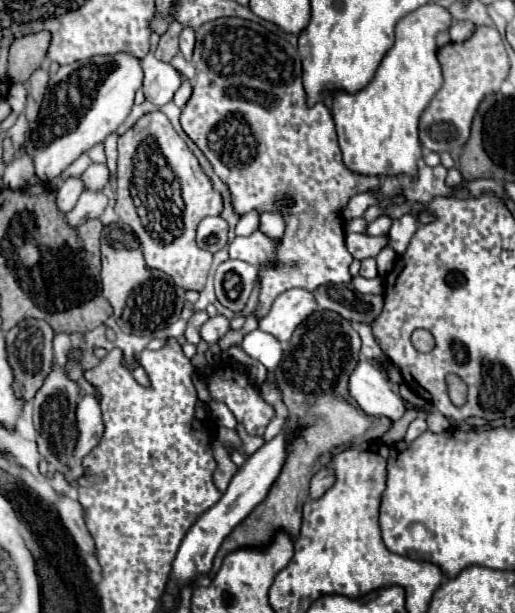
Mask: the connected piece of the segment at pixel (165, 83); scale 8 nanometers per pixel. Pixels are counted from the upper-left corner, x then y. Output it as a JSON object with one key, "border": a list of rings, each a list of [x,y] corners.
{"border":[[[152,32],[150,51],[147,57],[141,59],[141,63],[143,63],[143,73],[145,73],[145,79],[143,79],[145,99],[151,101],[157,107],[163,107],[165,103],[169,103],[173,99],[173,95],[181,87],[183,79],[181,79],[181,73],[175,67],[155,59],[154,52],[159,39],[159,35]]]}

